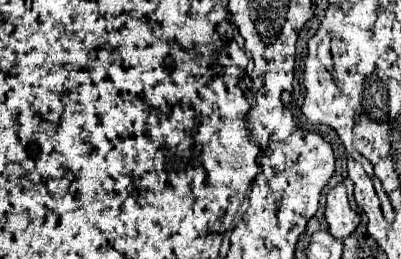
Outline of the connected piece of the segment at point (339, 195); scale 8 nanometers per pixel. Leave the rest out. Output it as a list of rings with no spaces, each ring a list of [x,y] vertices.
[[[343,183],[333,187],[327,195],[327,209],[325,209],[325,219],[329,223],[329,233],[335,239],[345,239],[351,235],[357,225],[359,225],[359,213],[351,209],[347,189]]]

